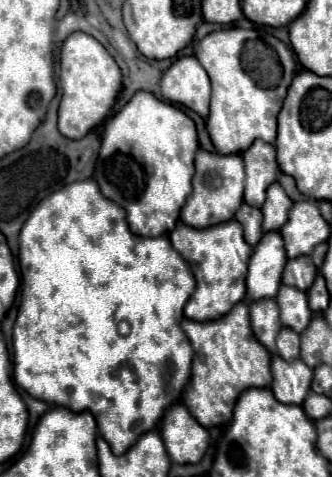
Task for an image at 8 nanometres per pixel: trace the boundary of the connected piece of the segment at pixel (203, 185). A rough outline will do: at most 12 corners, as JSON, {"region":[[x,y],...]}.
{"region":[[199,149],[183,223],[233,219],[243,203],[241,155]]}

